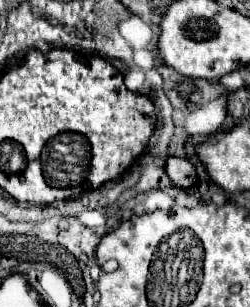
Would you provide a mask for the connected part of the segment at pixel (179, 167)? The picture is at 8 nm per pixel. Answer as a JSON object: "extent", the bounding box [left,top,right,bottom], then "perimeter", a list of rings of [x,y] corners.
{"extent":[165,156,197,190],"perimeter":[[[171,156],[171,158],[167,158],[165,170],[167,170],[167,174],[169,174],[169,178],[173,180],[175,186],[185,188],[185,190],[197,186],[197,170],[189,160]]]}

